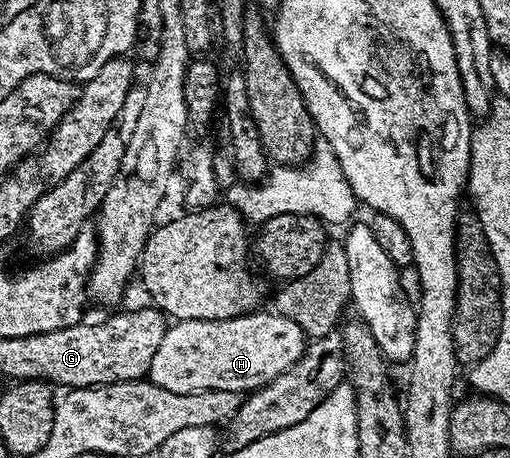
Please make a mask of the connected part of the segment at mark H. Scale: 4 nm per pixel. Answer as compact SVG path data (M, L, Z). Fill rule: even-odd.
M252 312L242 314L239 318L225 320L179 320L168 325L161 340L161 348L153 356L149 371L150 381L156 386L178 394L195 394L198 390L224 390L242 395L244 392L259 389L272 382L281 372L285 372L298 358L303 357L305 335L303 329L283 314L259 314Z

